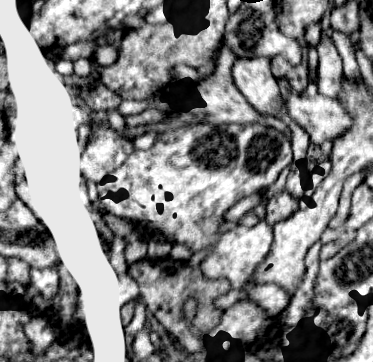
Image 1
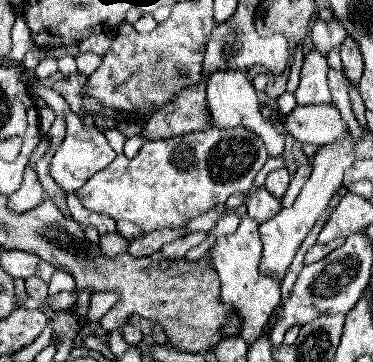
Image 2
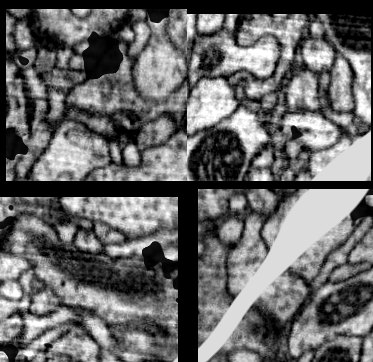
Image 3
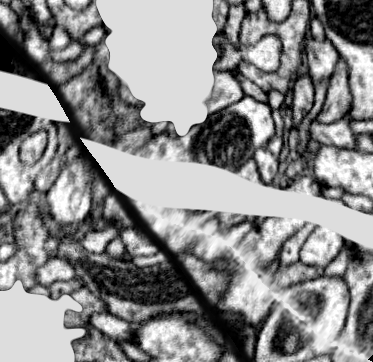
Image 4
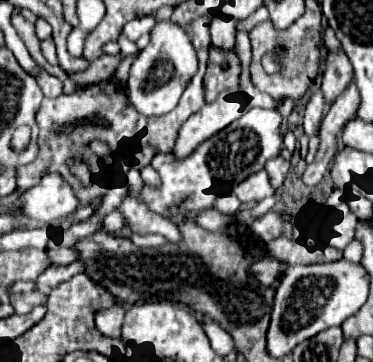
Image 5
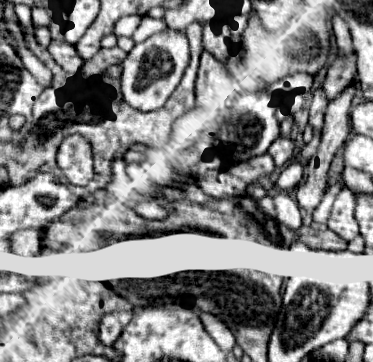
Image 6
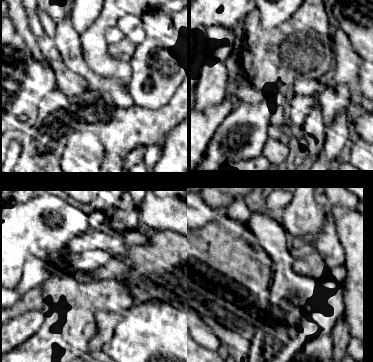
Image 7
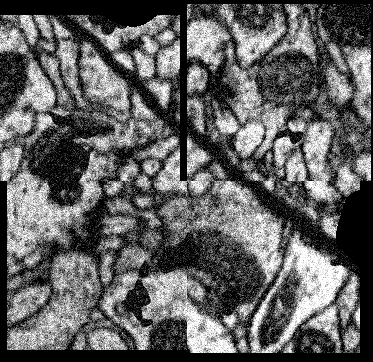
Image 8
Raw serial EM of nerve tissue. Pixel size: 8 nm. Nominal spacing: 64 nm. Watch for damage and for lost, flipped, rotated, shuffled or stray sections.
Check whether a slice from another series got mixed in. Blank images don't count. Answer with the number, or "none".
none

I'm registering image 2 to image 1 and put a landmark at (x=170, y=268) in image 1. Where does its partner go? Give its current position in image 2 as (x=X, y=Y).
(x=157, y=271)

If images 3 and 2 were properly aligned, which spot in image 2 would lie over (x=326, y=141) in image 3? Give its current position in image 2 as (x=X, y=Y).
(x=340, y=136)

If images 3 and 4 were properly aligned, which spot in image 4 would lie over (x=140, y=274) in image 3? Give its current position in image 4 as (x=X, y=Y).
(x=166, y=278)

